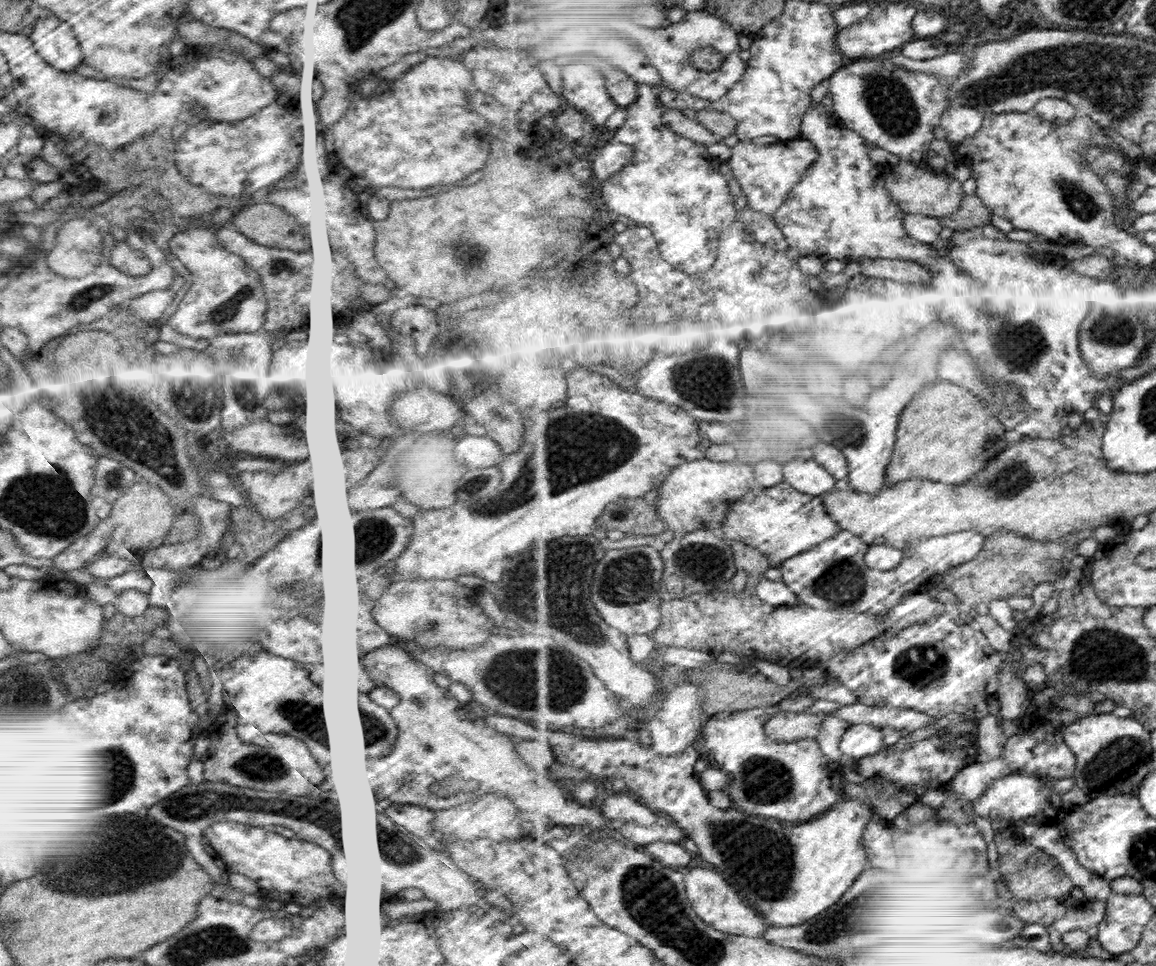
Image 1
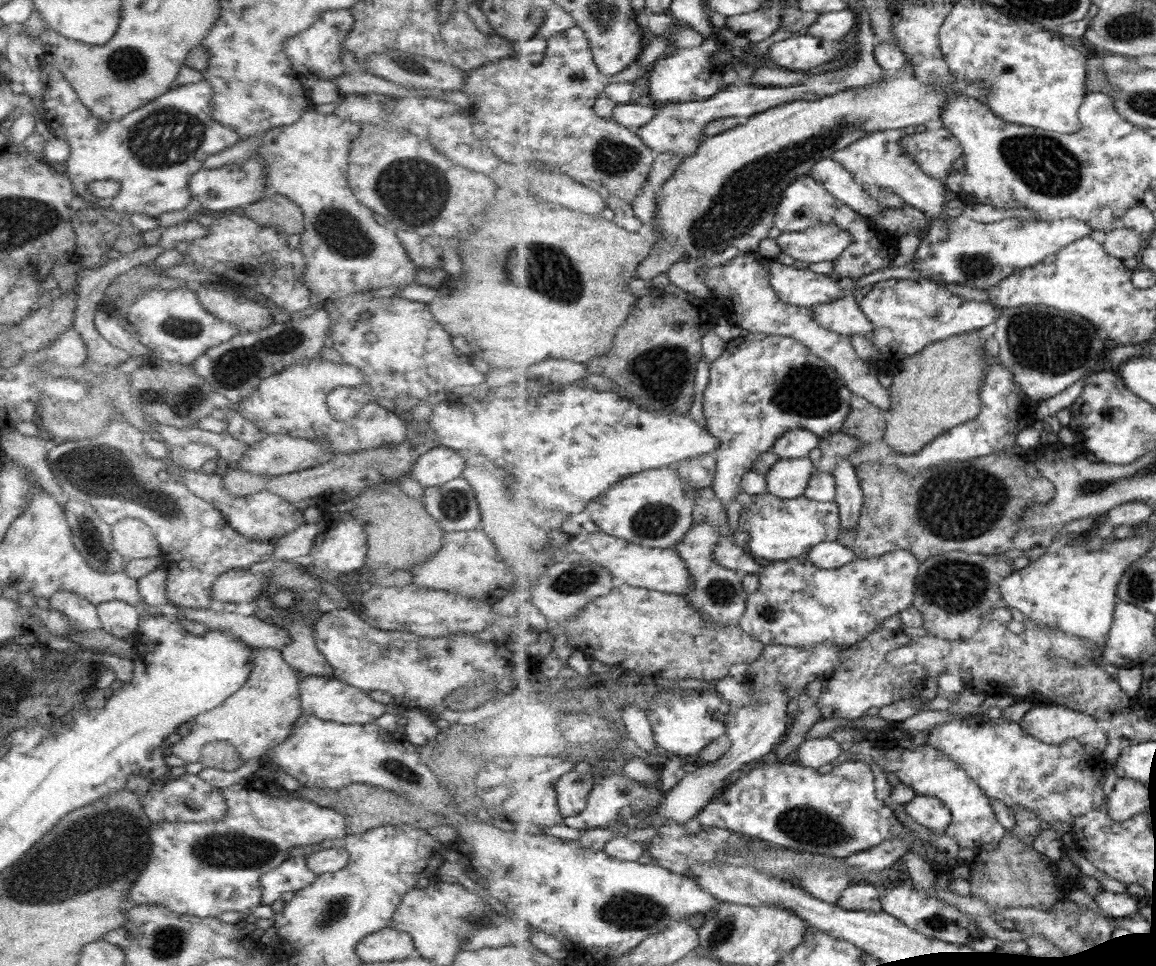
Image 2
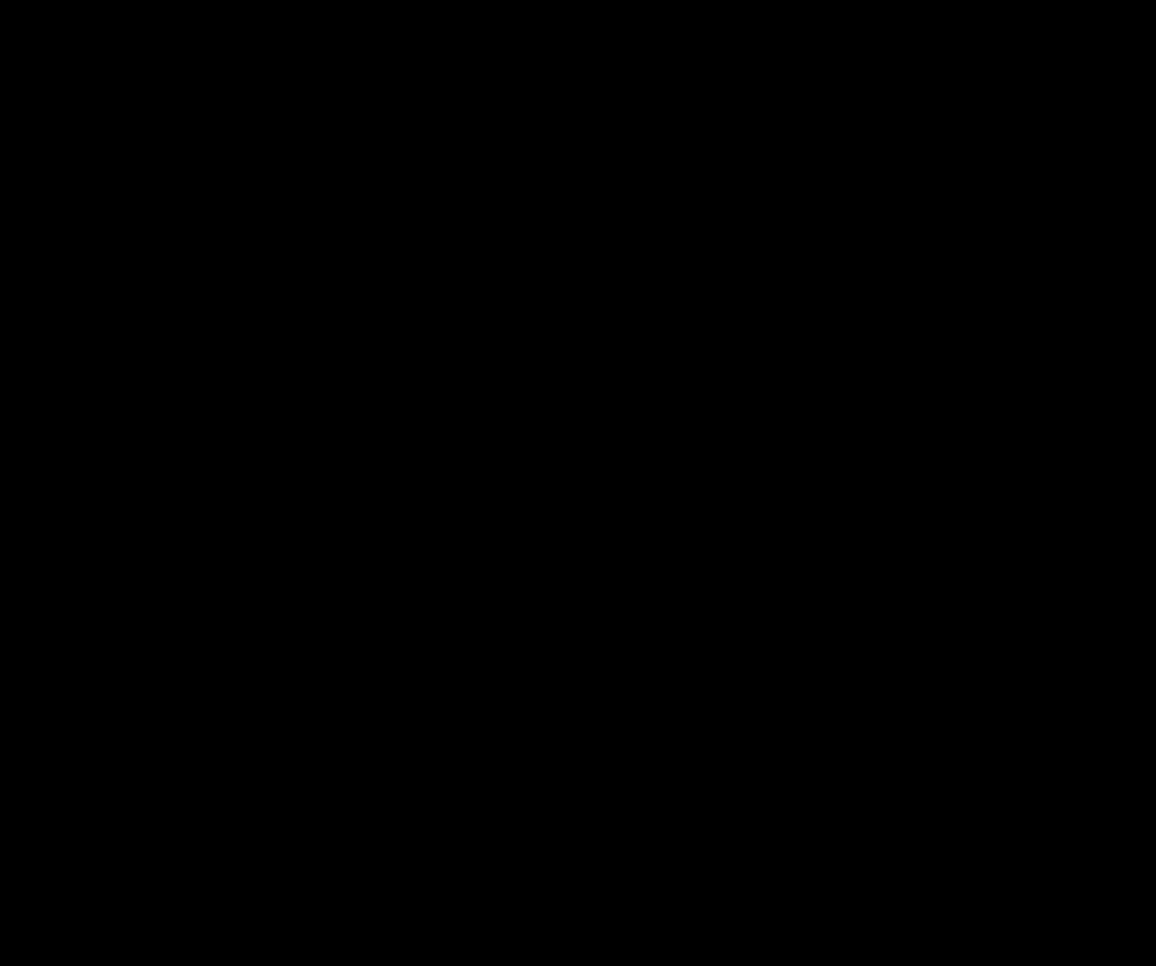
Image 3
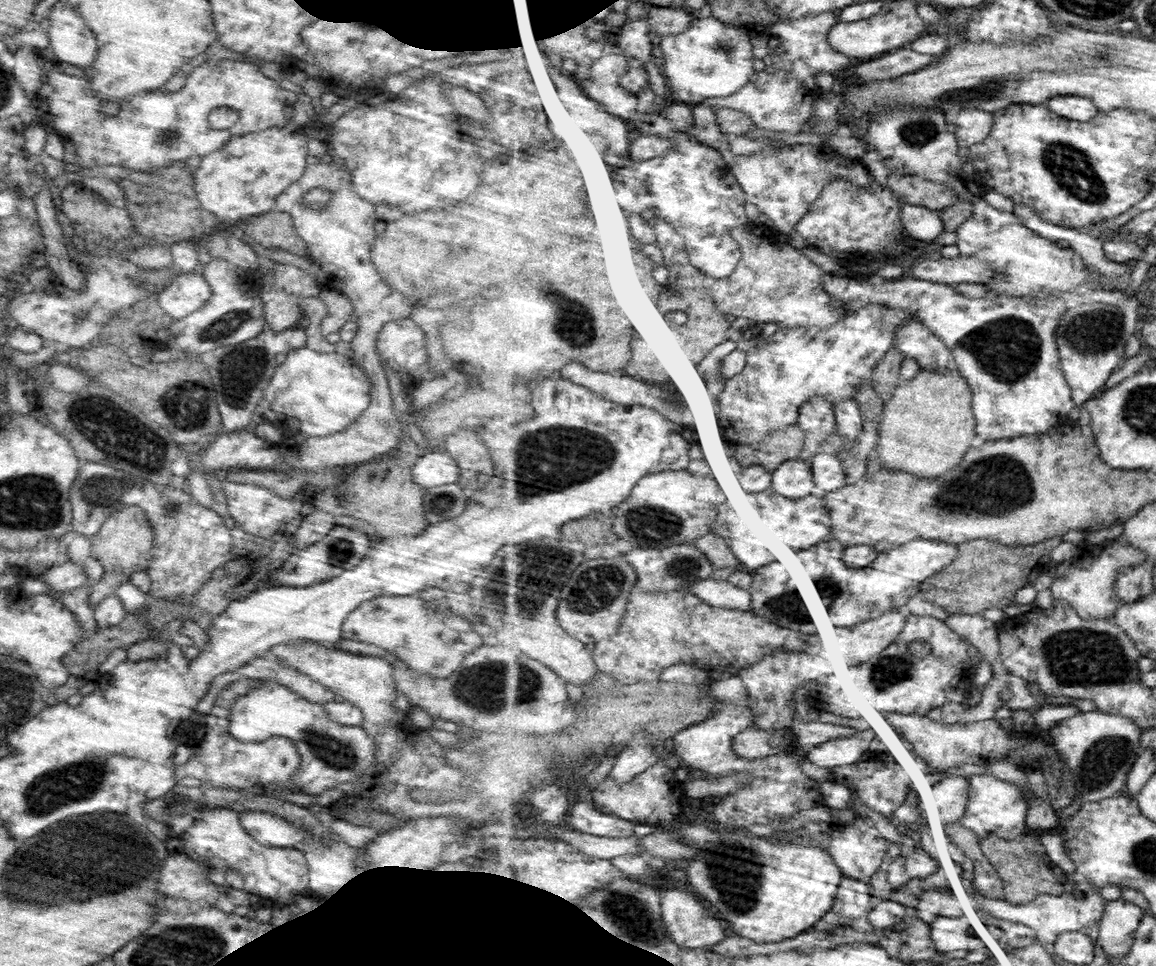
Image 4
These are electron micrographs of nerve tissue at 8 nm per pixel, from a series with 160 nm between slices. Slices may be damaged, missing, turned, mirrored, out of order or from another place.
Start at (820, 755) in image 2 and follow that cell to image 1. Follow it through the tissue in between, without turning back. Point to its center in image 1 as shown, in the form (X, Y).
(861, 741)

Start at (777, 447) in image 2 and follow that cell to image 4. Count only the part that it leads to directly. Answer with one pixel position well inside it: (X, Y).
(817, 418)

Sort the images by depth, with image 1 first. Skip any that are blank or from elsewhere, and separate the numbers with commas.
1, 4, 2

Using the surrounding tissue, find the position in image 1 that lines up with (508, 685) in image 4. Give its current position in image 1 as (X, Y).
(539, 671)

